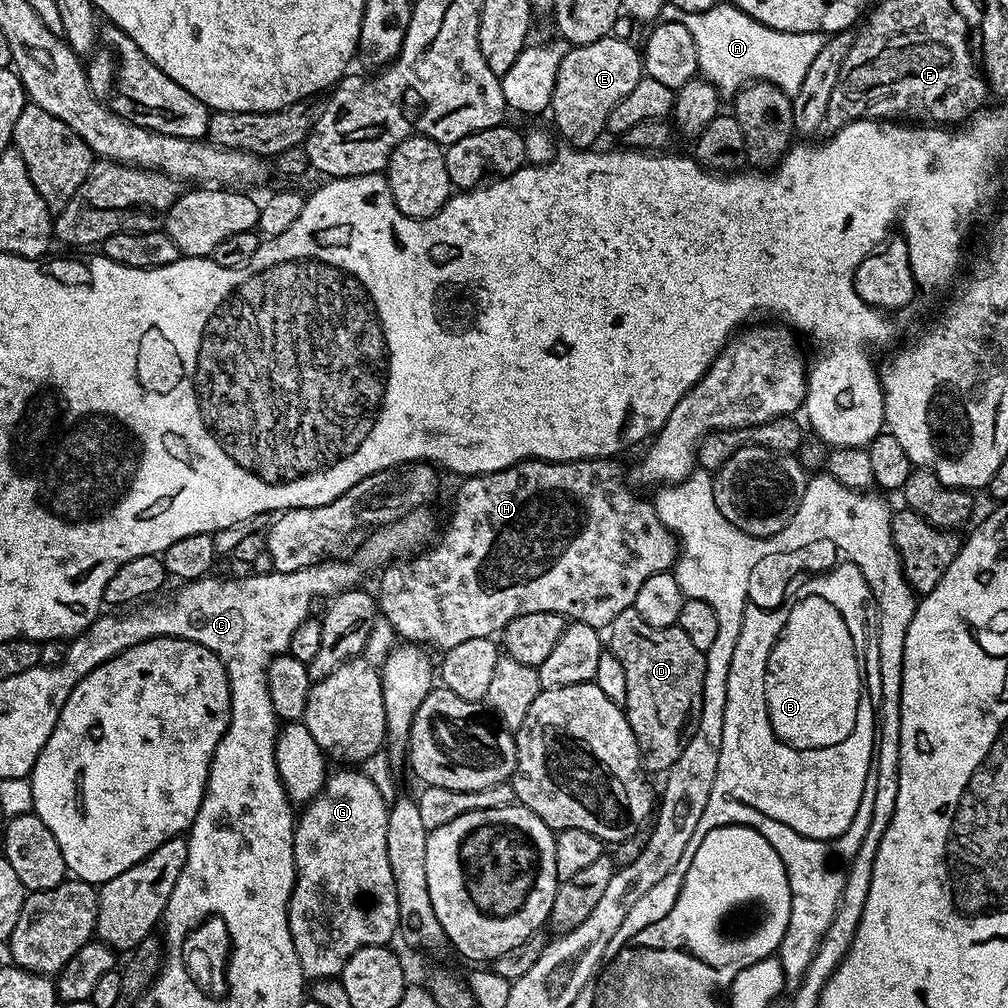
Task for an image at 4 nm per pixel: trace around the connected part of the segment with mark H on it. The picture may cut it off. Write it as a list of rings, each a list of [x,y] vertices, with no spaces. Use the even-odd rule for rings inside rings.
[[[612,458],[598,460],[524,460],[506,470],[489,472],[487,476],[469,476],[461,479],[452,513],[444,524],[444,533],[427,550],[420,550],[411,557],[409,564],[391,563],[380,576],[378,591],[378,612],[390,622],[393,633],[401,641],[427,646],[429,649],[447,650],[466,642],[470,638],[492,638],[503,633],[504,628],[514,618],[522,614],[557,612],[569,621],[579,622],[597,630],[607,629],[609,624],[622,614],[622,610],[633,607],[638,598],[638,590],[646,578],[653,574],[667,572],[676,563],[678,540],[658,518],[655,503],[639,500],[624,485],[624,472]]]

